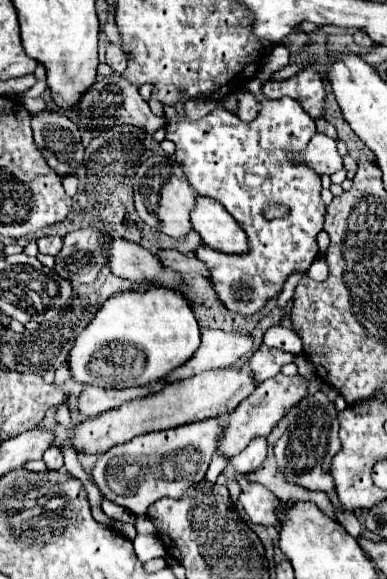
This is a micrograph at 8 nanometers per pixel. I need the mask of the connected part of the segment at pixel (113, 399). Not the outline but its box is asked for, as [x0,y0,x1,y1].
[77,385,153,415]

